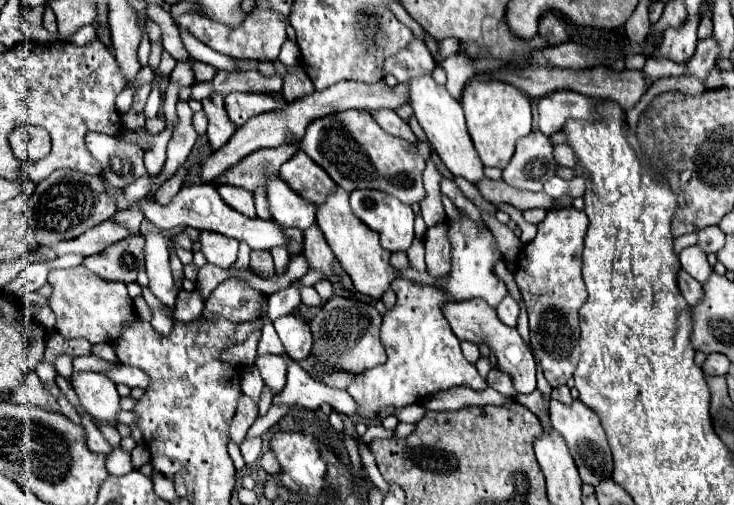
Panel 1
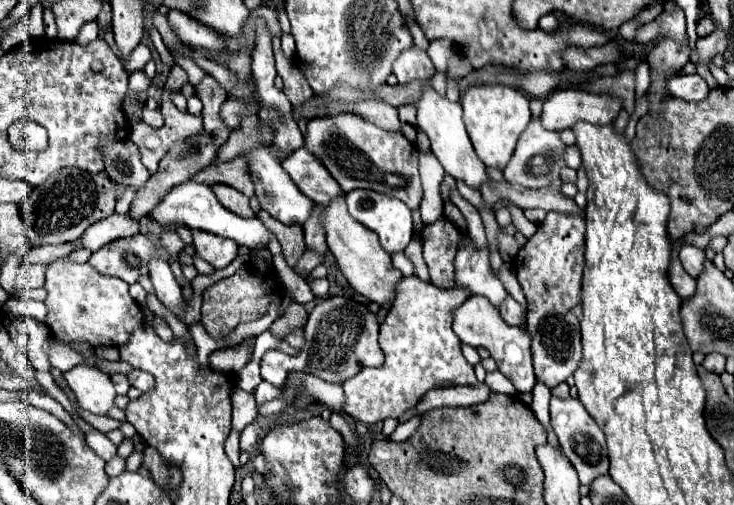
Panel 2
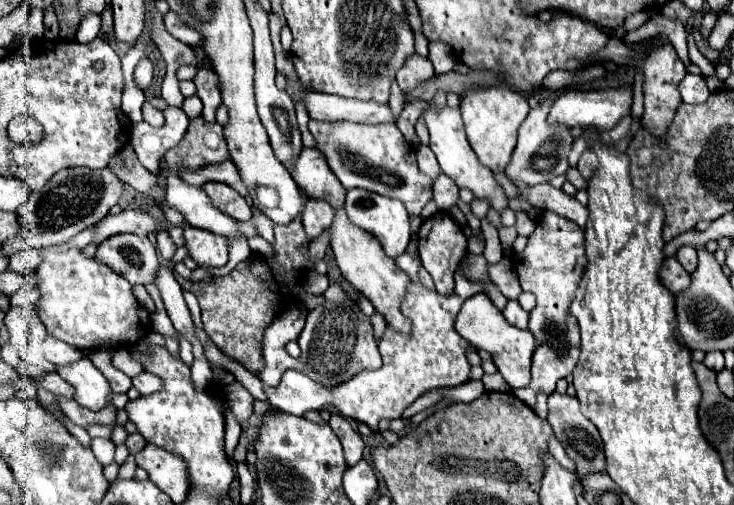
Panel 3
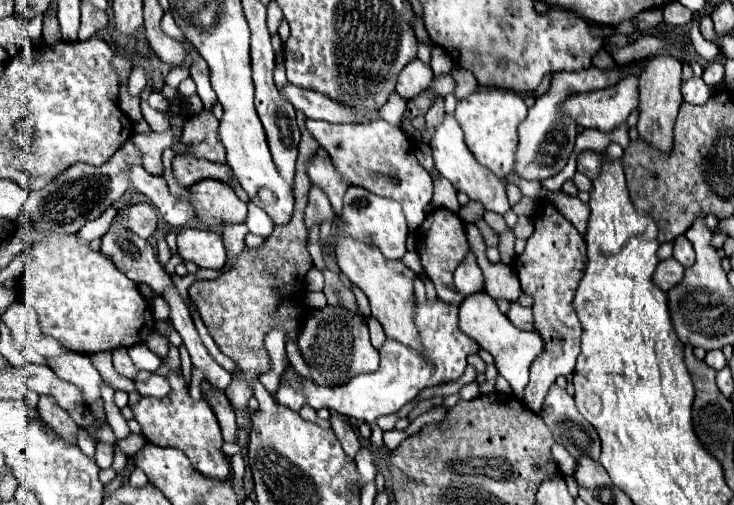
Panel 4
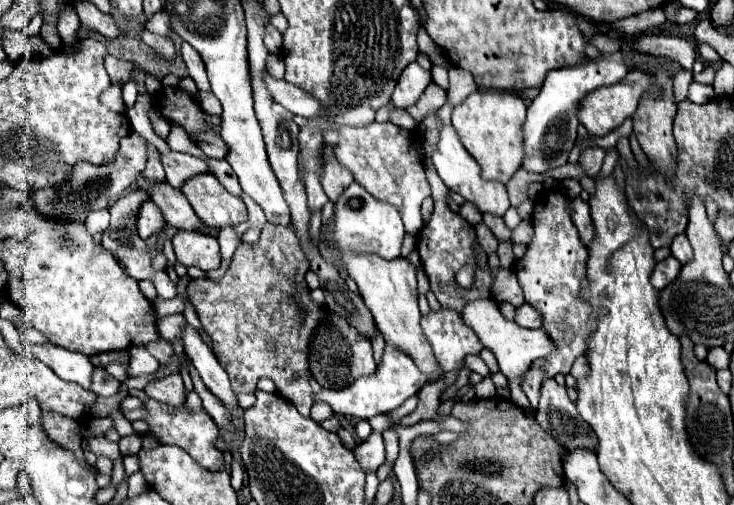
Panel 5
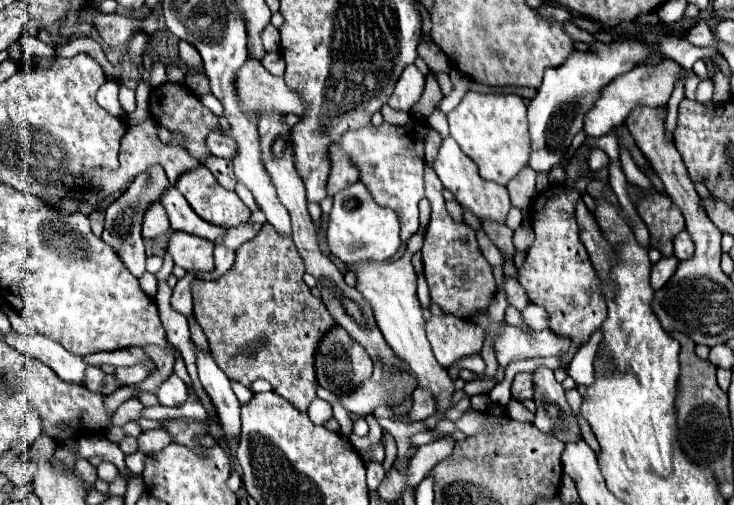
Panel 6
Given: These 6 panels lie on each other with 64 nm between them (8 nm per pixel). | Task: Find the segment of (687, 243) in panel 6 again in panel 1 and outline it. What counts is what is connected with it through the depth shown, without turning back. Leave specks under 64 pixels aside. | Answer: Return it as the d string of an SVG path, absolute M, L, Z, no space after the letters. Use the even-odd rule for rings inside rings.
M698 246L684 248L680 252L680 264L682 264L682 270L686 270L700 284L706 284L708 282L708 276L712 274L712 266L708 264L706 254L700 252Z

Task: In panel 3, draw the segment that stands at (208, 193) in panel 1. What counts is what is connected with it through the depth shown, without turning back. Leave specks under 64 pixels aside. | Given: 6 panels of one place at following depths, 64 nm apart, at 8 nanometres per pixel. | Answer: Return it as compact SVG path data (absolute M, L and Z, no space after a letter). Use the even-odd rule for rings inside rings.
M170 168L166 169L166 174L169 175L167 184L169 189L164 206L178 210L190 226L220 234L224 238L250 240L250 238L258 236L252 222L238 222L238 220L230 218L228 214L220 212L202 188L186 184Z

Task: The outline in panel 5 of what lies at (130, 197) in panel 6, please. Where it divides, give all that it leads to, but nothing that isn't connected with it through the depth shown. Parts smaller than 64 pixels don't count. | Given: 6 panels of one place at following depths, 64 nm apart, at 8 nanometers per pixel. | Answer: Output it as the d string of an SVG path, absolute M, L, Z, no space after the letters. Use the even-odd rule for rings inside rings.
M148 144L148 162L144 168L144 176L148 176L150 180L164 180L164 166L158 156L160 152L156 150L156 146ZM118 200L114 206L110 206L110 214L112 214L112 220L110 220L110 226L108 230L102 234L102 246L114 254L114 258L120 262L122 268L128 270L128 274L134 278L134 280L152 280L152 284L156 286L156 292L160 298L174 298L176 296L176 286L174 282L168 278L168 274L164 270L156 270L152 266L152 258L150 258L150 252L148 252L148 246L146 242L138 236L136 232L136 208L140 206L142 202L124 202L124 200Z

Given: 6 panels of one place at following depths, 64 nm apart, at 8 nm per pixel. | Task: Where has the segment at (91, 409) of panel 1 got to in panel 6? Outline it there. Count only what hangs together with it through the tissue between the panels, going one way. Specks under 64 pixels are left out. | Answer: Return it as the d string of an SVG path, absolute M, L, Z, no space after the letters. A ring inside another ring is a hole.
M18 332L6 334L6 342L20 350L22 354L28 354L32 358L38 358L46 366L50 366L62 380L74 382L74 384L84 384L84 374L88 364L82 360L82 356L76 356L68 350L64 350L60 344L54 340L42 336L42 334L32 334L32 336L22 336Z

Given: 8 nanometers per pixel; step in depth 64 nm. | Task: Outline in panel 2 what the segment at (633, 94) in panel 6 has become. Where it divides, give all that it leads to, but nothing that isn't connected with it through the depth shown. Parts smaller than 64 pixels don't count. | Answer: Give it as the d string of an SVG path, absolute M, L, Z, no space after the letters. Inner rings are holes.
M564 88L544 100L540 122L550 132L560 132L580 120L590 124L608 124L618 116L620 108L622 102L614 96Z

